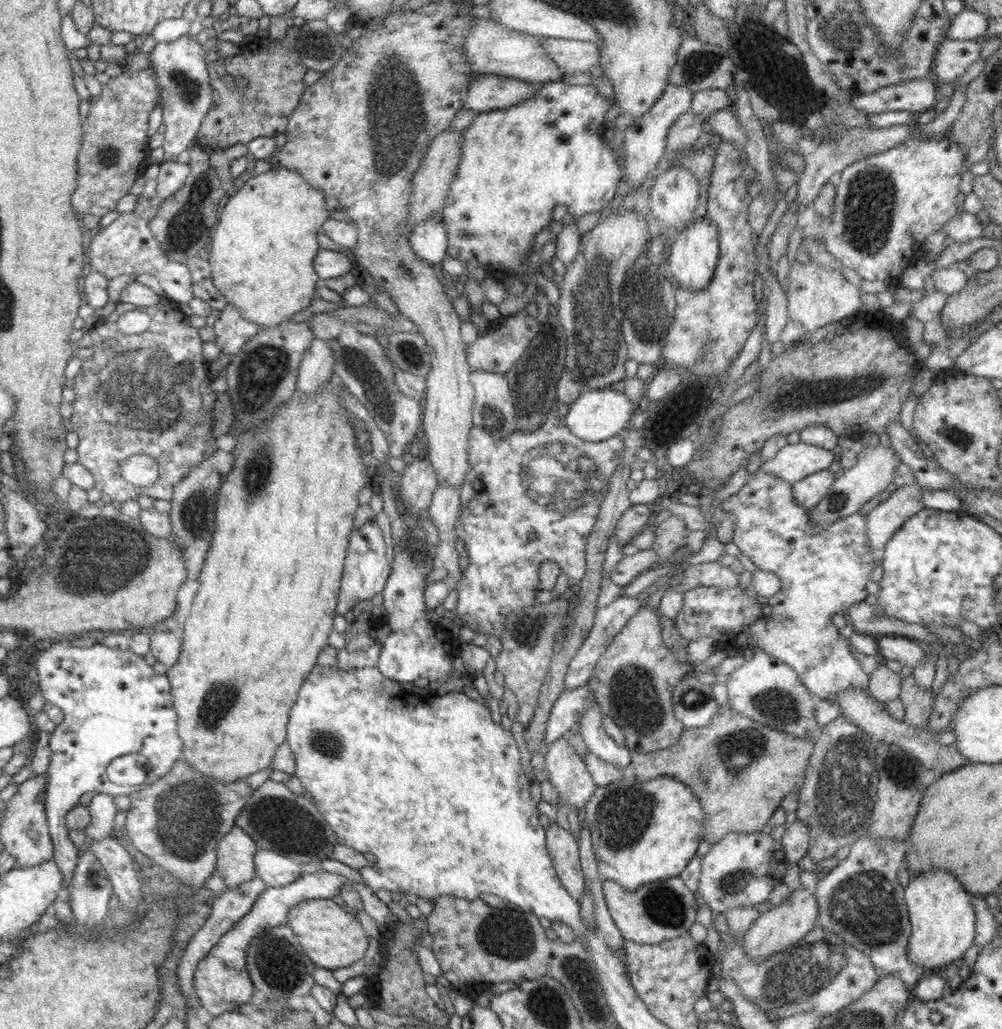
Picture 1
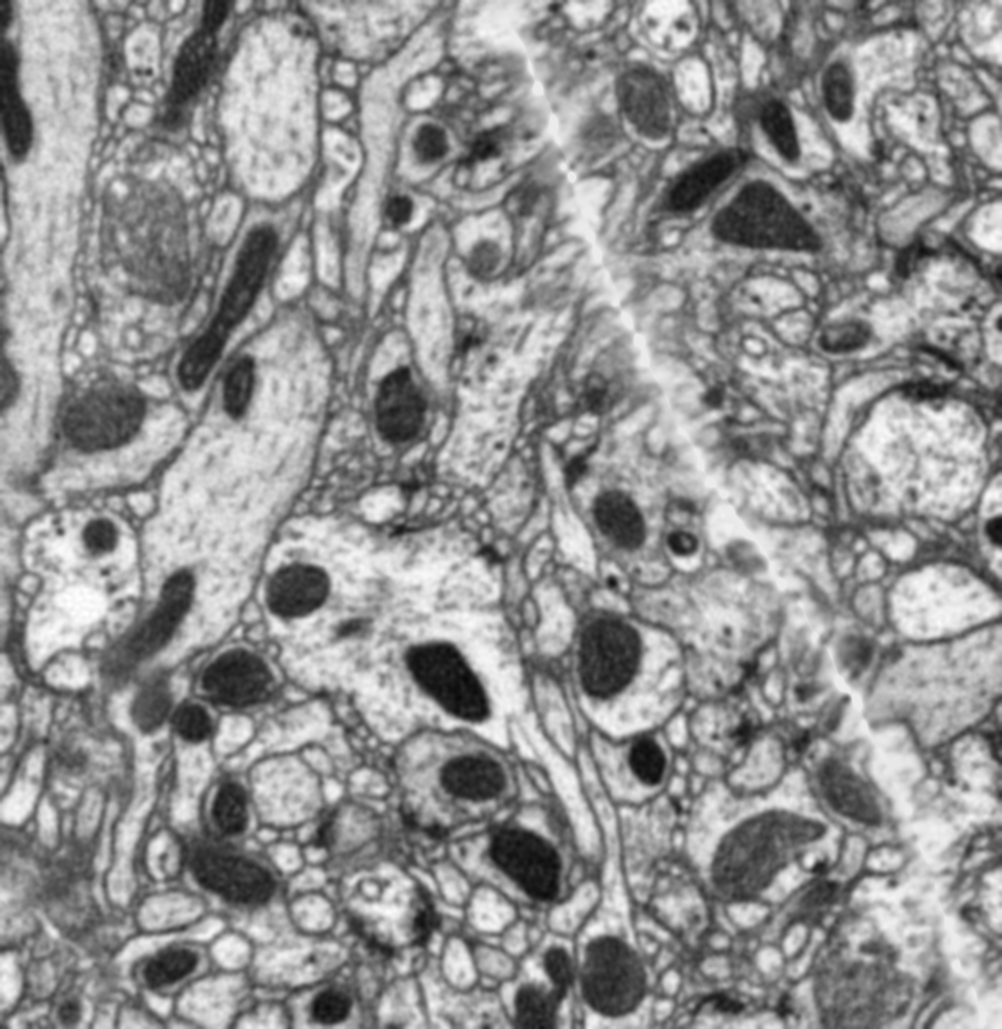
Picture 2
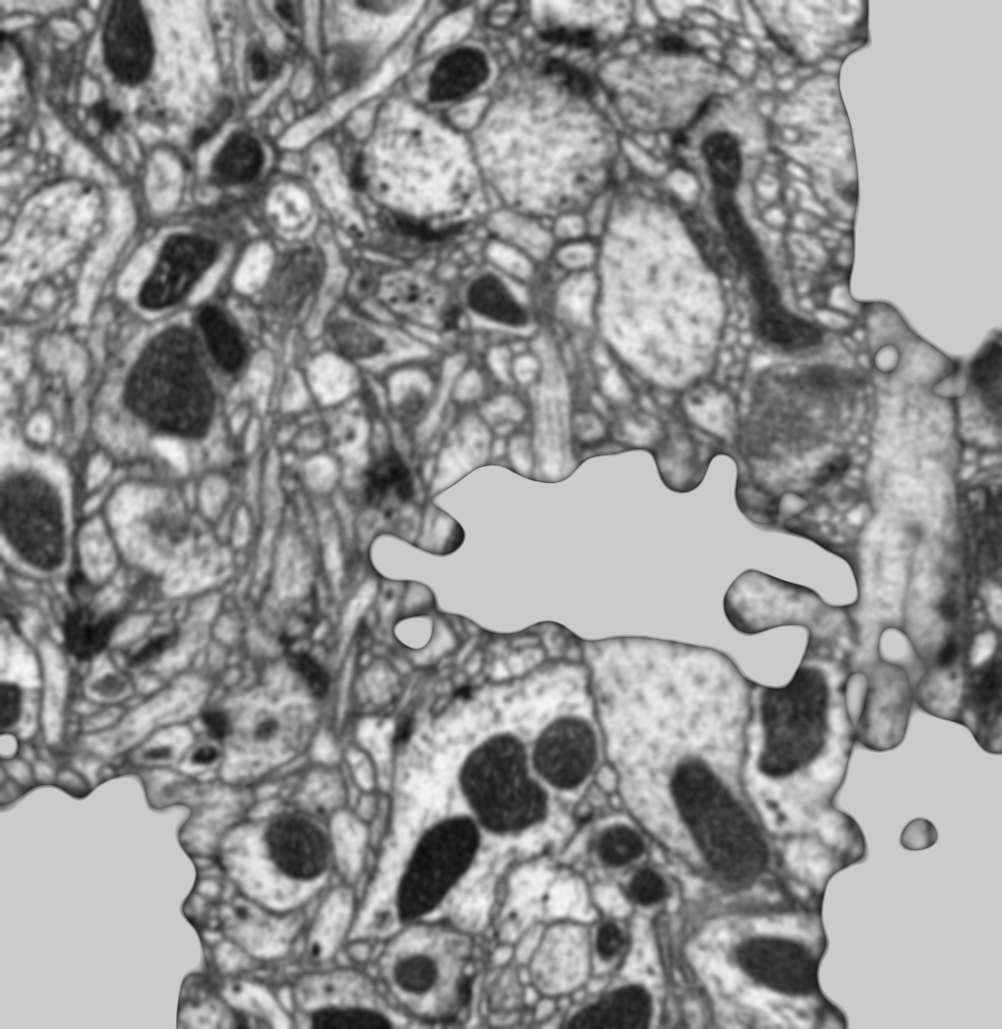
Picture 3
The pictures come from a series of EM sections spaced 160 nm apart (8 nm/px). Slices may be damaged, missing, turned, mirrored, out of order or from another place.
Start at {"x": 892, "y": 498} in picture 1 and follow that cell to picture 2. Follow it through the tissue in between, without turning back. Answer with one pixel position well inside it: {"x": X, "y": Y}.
{"x": 868, "y": 386}

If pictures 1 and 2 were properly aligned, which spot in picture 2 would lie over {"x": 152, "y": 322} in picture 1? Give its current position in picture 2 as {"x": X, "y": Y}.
{"x": 164, "y": 158}

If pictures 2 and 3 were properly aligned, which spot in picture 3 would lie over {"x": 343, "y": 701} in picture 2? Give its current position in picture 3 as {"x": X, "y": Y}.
{"x": 518, "y": 878}

